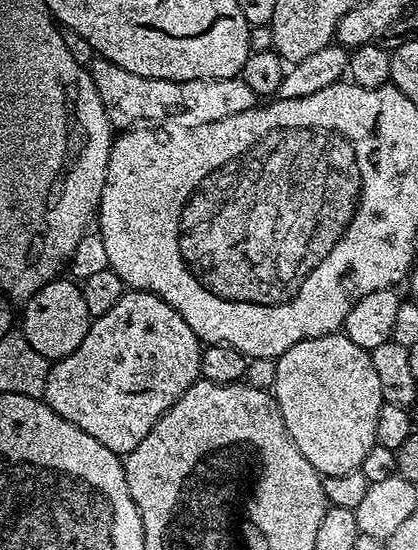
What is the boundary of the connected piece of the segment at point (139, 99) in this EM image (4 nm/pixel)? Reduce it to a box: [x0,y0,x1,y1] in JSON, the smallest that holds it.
[90,58,258,130]

